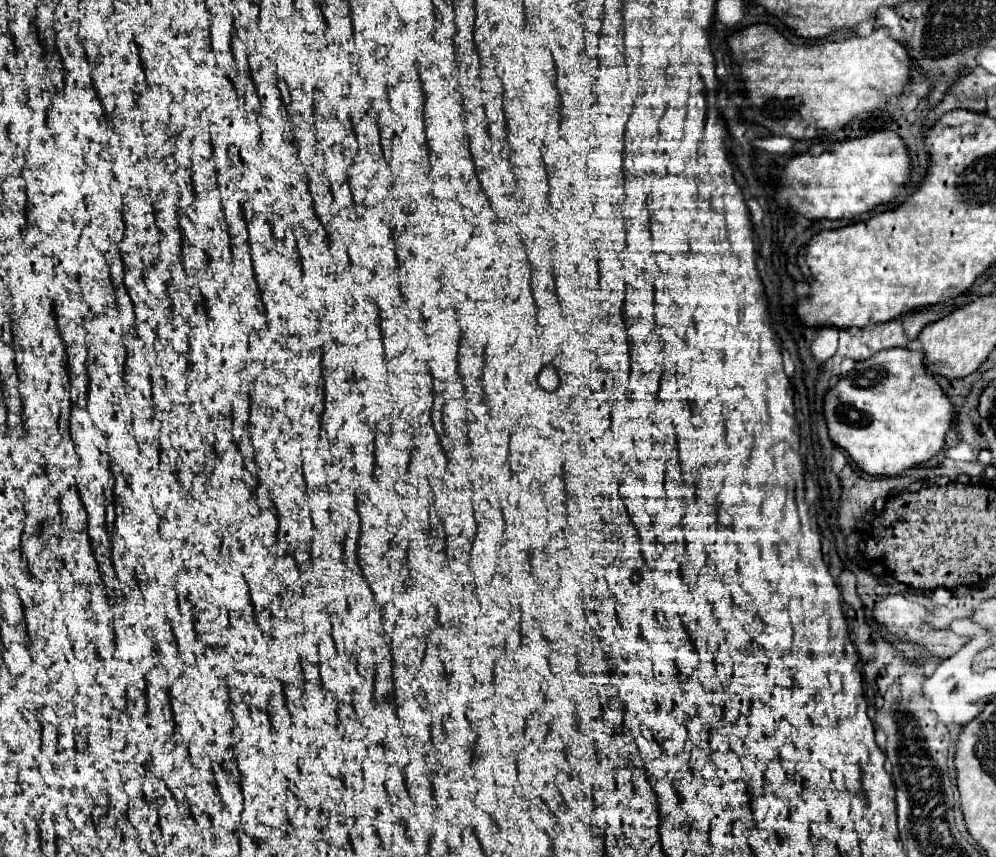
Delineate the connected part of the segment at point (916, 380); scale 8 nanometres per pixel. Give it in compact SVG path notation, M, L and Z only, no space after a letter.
M894 347L858 361L856 369L842 377L826 393L824 415L832 441L850 453L858 469L870 475L900 475L920 463L926 463L932 455L938 455L946 447L946 435L952 431L956 421L956 407L936 377L924 367L924 351Z

